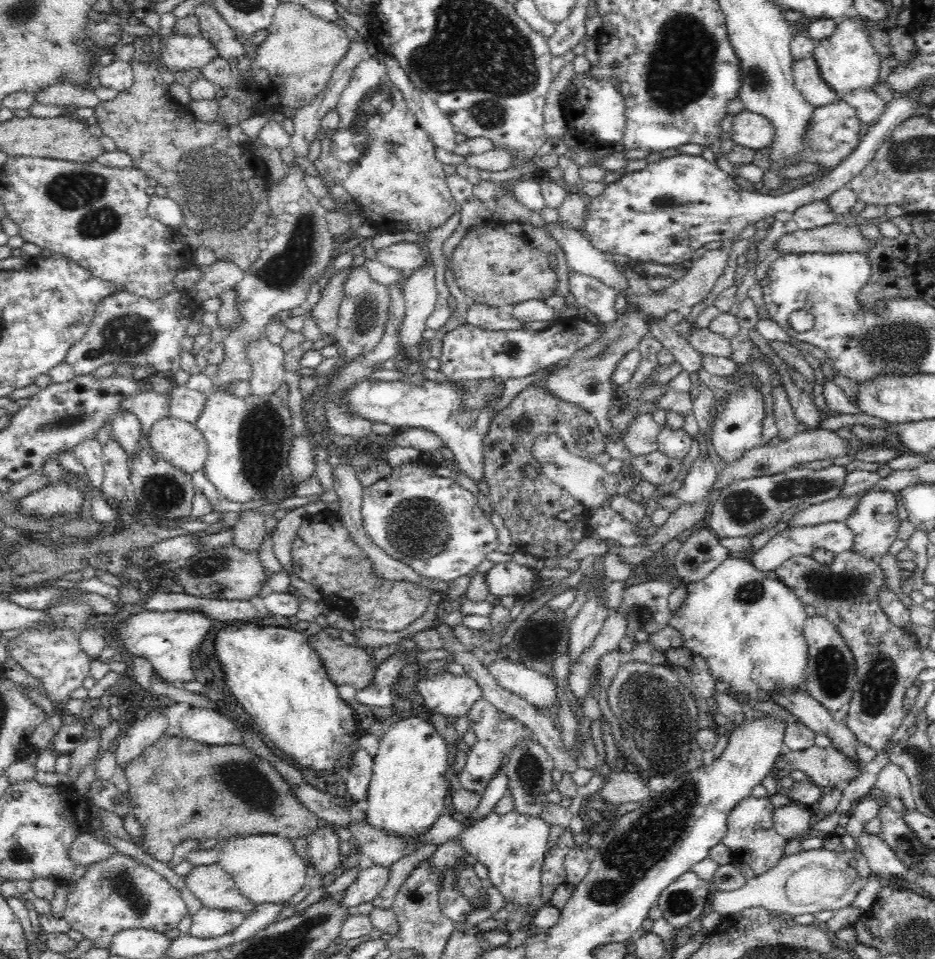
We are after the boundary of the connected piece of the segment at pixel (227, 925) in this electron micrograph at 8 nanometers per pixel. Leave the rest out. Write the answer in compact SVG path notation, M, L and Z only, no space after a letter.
M203 906L191 918L190 935L198 938L214 938L232 930L244 920L245 912L210 909Z

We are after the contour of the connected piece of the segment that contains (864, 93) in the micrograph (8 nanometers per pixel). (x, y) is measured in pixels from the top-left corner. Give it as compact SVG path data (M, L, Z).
M872 89L842 92L840 97L856 110L863 128L862 131L868 131L872 124L876 124L887 106L887 102L882 100Z

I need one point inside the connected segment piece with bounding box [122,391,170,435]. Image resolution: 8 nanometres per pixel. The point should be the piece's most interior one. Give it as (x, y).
(149, 407)

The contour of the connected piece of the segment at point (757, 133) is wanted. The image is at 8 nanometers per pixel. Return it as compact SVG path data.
M742 109L735 112L735 121L727 136L735 144L759 151L767 148L774 140L774 125L772 125L770 119Z

